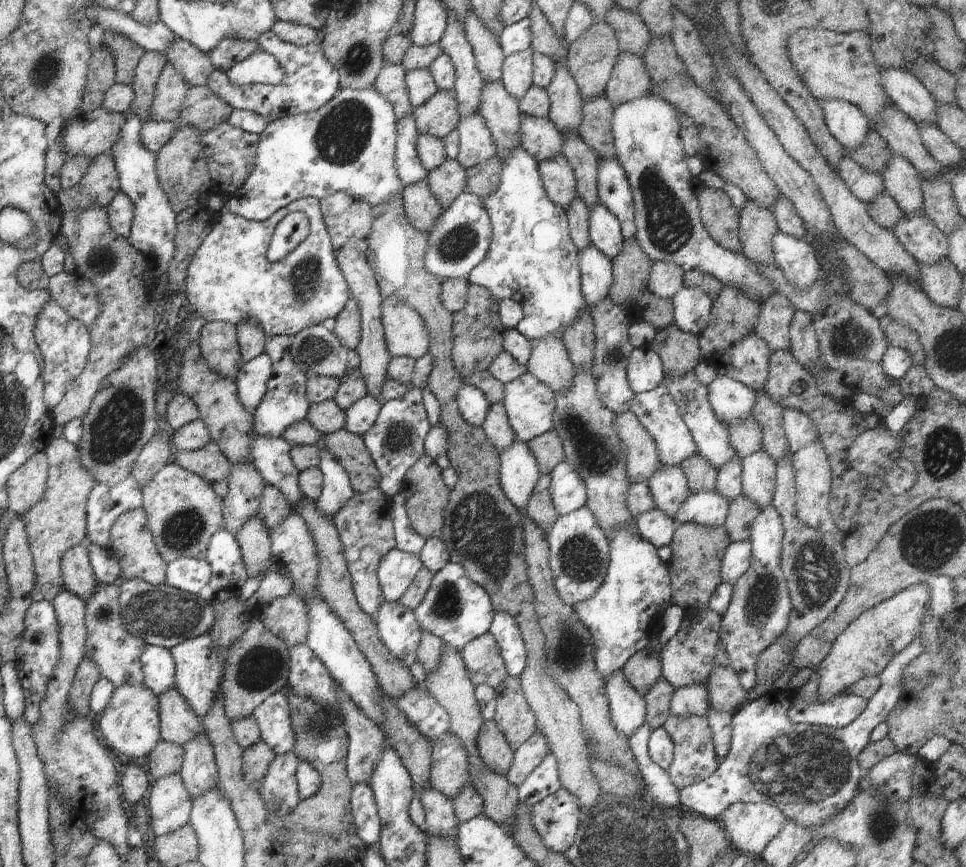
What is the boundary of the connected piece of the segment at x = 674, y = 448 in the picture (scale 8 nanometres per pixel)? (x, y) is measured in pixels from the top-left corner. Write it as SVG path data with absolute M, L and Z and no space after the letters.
M666 384L657 386L650 392L635 393L630 402L629 410L636 415L639 423L654 439L662 465L680 467L686 459L698 454L690 429L680 416L678 405L668 392Z

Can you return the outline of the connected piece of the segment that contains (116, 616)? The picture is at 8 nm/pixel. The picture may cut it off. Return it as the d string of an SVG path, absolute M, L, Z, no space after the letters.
M98 583L94 594L85 603L86 644L85 656L97 664L102 677L115 687L142 684L144 673L140 656L148 646L145 640L130 634L123 625L119 609L119 584Z

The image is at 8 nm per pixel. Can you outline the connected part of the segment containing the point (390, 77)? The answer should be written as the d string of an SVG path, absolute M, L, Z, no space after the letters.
M384 62L375 82L375 89L392 105L397 122L413 114L413 106L409 101L405 85L406 71L400 65Z

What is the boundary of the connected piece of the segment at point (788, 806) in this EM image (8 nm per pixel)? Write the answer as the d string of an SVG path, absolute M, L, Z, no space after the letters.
M920 636L895 654L881 670L880 688L872 698L867 700L862 714L842 728L793 723L787 715L795 695L793 690L768 692L746 702L732 715L731 747L728 754L720 760L721 763L716 772L708 778L679 790L681 808L702 817L716 819L734 803L768 803L776 806L788 820L798 823L801 827L812 831L818 829L854 800L859 790L859 782L865 775L860 766L859 754L869 743L872 730L880 722L887 720L888 715L896 708L900 697L906 695L903 690L904 669L927 649L924 637Z

